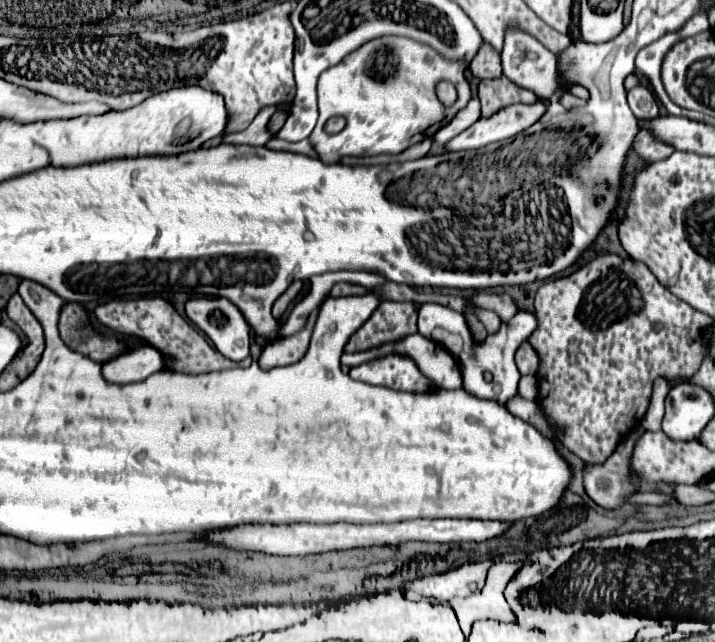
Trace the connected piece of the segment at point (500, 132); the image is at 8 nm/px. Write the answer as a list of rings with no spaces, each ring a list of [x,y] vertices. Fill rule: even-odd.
[[[537,101],[535,105],[509,105],[489,119],[479,119],[473,127],[457,135],[447,143],[449,151],[465,151],[465,149],[481,149],[489,143],[505,141],[515,137],[517,133],[529,129],[541,115],[545,113],[545,105]]]

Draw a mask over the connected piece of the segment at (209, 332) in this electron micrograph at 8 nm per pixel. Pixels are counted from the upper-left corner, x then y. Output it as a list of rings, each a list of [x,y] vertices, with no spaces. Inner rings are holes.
[[[189,299],[185,303],[185,313],[187,317],[213,341],[215,349],[225,355],[231,361],[241,361],[245,357],[249,357],[249,339],[251,339],[251,327],[245,321],[245,317],[241,315],[241,311],[229,301],[229,299]]]

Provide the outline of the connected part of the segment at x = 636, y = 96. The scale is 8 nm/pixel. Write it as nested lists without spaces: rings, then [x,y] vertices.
[[[635,87],[629,91],[629,107],[641,119],[653,119],[659,115],[659,103],[645,87]]]

